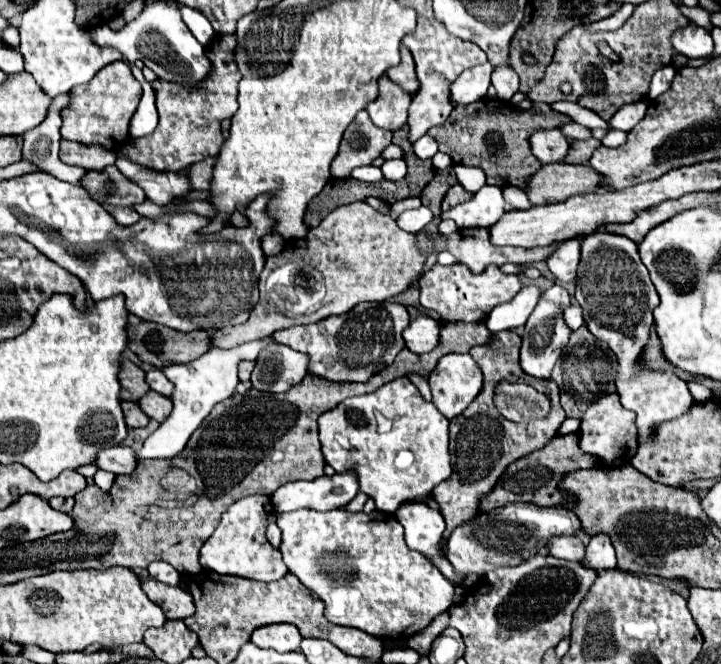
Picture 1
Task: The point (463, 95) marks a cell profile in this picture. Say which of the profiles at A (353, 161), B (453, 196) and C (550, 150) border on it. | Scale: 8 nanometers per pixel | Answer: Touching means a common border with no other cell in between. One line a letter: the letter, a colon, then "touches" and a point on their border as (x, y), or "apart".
A: apart
B: apart
C: apart

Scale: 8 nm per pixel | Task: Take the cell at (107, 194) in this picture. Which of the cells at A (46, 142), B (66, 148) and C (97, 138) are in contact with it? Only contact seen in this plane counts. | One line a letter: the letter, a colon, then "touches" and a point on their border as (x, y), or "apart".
A: touches (83, 178)
B: touches (100, 169)
C: apart

